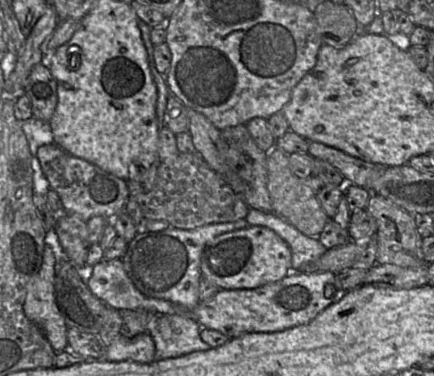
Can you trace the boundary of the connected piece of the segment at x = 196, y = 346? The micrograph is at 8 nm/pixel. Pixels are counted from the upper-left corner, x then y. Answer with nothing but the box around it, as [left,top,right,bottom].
[147,315,211,360]

